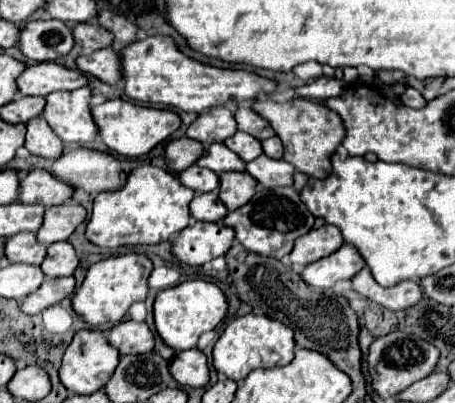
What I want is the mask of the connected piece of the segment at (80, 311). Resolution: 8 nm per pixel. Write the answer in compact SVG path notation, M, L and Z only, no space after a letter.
M138 254L110 256L106 260L100 260L88 268L82 286L72 294L72 308L90 326L100 326L108 322L116 324L126 316L132 302L146 298L148 294L146 280L150 272L152 272L152 262L146 256Z

